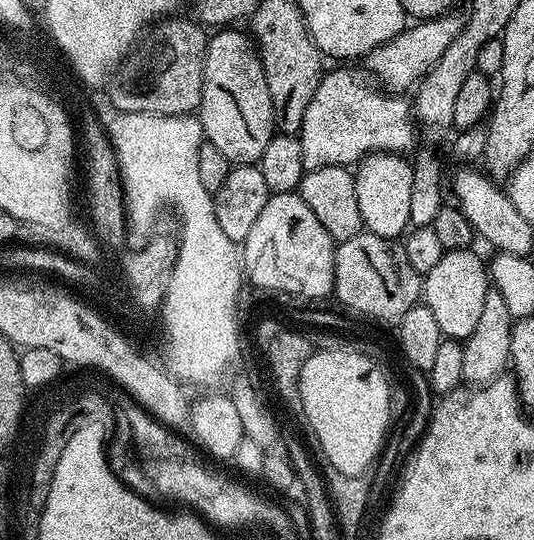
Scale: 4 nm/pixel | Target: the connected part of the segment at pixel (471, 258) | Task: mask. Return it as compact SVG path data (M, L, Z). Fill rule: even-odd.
M474 249L465 251L443 251L436 266L428 269L422 284L424 306L432 309L432 317L436 317L436 325L440 325L443 336L448 339L465 341L476 329L484 297L492 290L487 264L482 263Z

